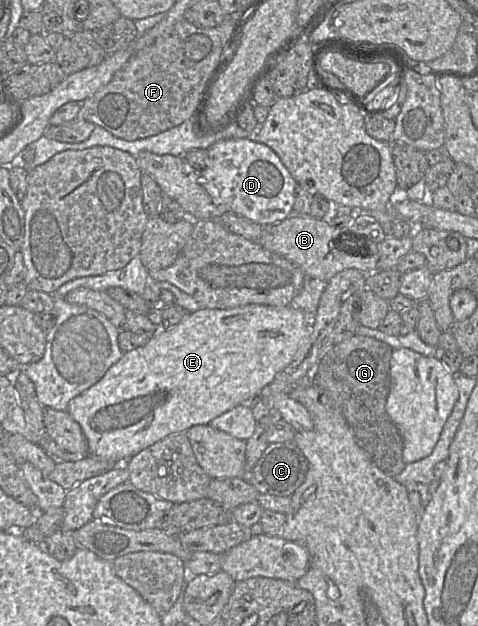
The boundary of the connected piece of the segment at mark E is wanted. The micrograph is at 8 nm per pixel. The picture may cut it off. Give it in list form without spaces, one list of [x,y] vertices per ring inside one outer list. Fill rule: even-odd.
[[[247,304],[228,309],[201,308],[198,311],[187,314],[176,325],[160,328],[144,345],[124,352],[123,356],[107,370],[98,382],[69,401],[67,412],[82,428],[88,443],[88,455],[127,461],[143,449],[170,434],[185,432],[197,424],[209,424],[212,419],[229,409],[242,404],[252,404],[258,399],[261,390],[270,384],[276,375],[296,358],[301,343],[310,336],[310,322],[311,318],[305,311],[291,305],[275,307]]]

